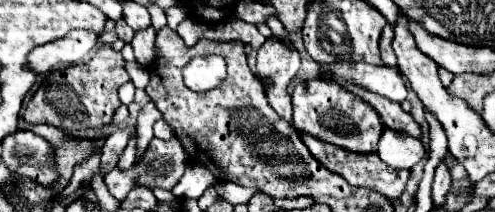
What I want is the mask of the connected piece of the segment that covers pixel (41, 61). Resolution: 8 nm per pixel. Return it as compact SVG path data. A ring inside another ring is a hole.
M72 30L64 38L32 50L30 58L32 64L36 64L36 70L40 70L40 74L46 74L56 64L78 64L92 52L96 42L96 34L86 30Z

